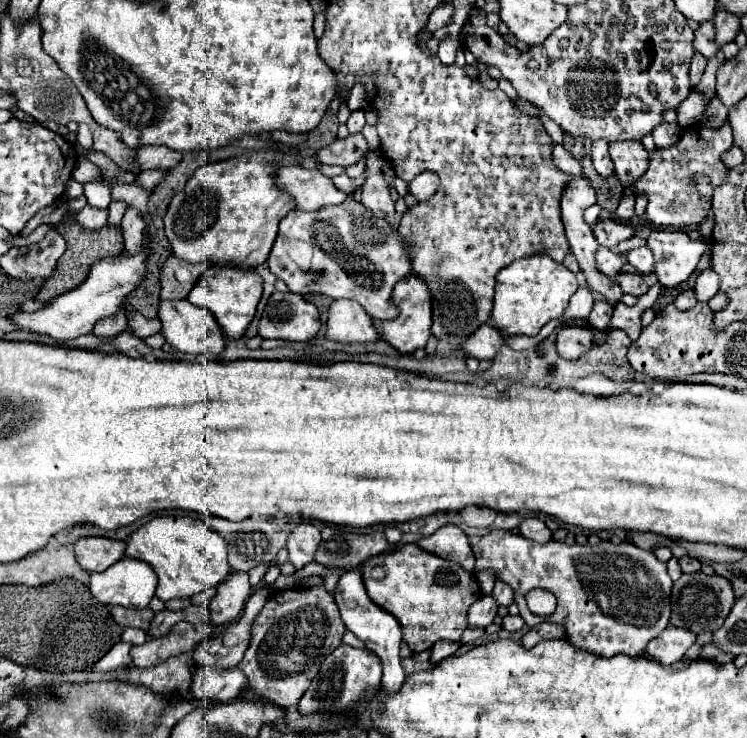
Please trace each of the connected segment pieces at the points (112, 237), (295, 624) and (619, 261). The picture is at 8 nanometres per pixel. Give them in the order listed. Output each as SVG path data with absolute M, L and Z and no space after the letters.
M71 222L71 224L57 224L57 228L61 232L61 236L65 238L67 242L67 250L65 254L59 258L59 264L55 268L55 272L45 280L45 284L41 286L39 294L35 296L35 300L39 302L49 302L73 288L77 288L89 274L91 266L97 264L99 260L105 260L105 258L113 258L113 256L119 256L123 252L123 236L121 236L121 228L109 228L109 226L103 226L101 230L95 230L95 232L89 232L89 230L83 230L79 224Z
M291 588L273 592L253 622L251 644L239 668L245 672L249 686L267 702L297 706L311 680L317 676L325 656L339 644L347 626L339 616L333 594L319 588Z
M599 246L599 250L595 252L595 262L597 262L597 270L599 270L599 272L603 272L603 274L609 276L609 278L613 278L615 274L621 272L621 266L625 264L625 256L615 254L615 252L609 250L609 248Z

